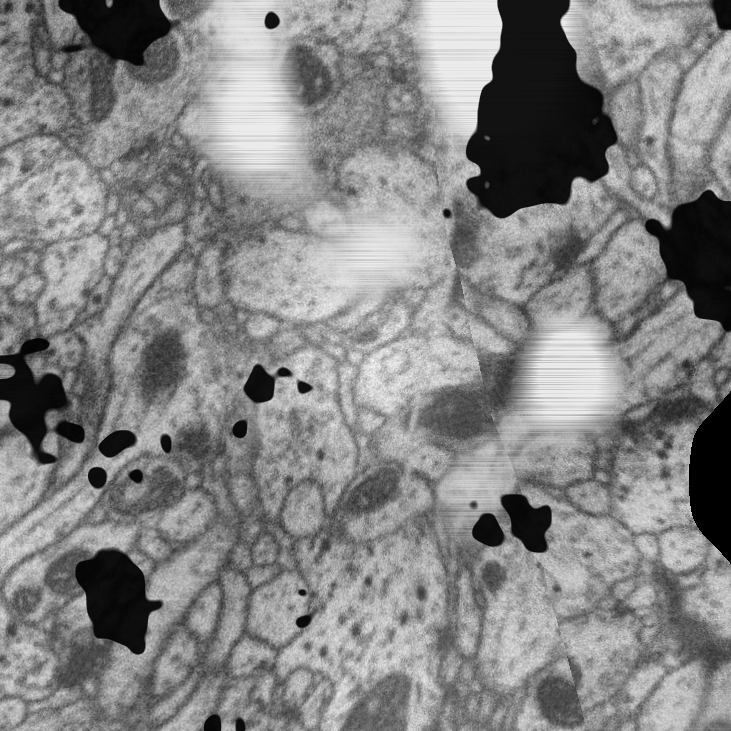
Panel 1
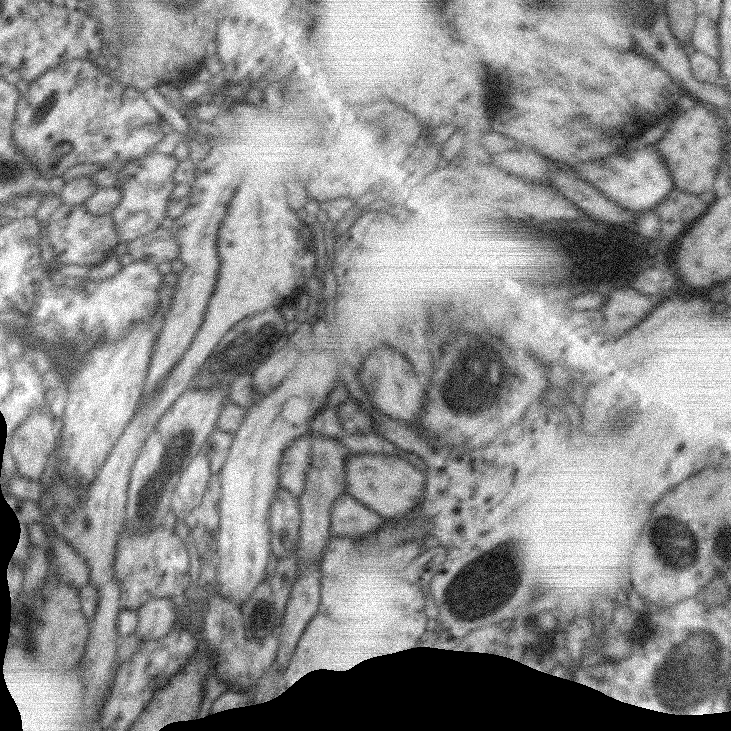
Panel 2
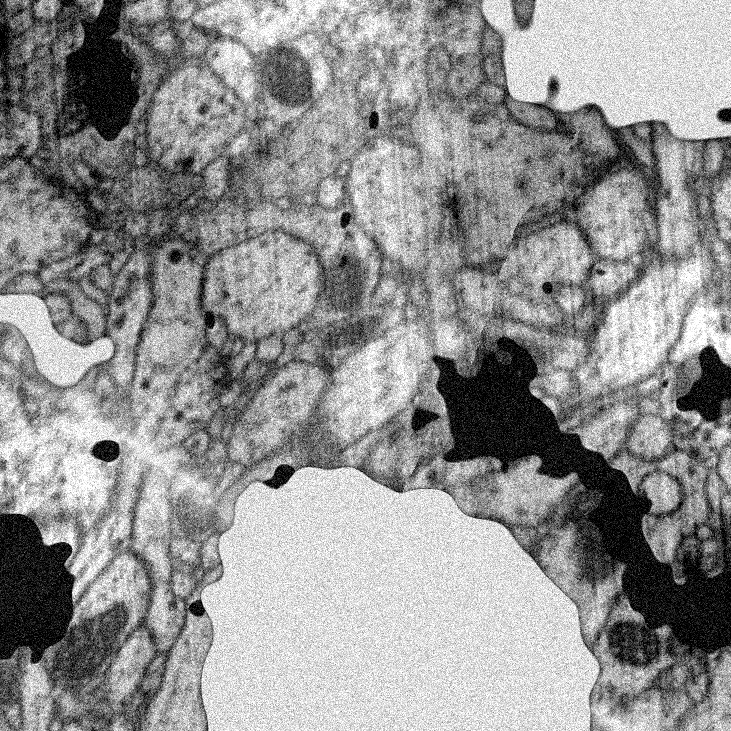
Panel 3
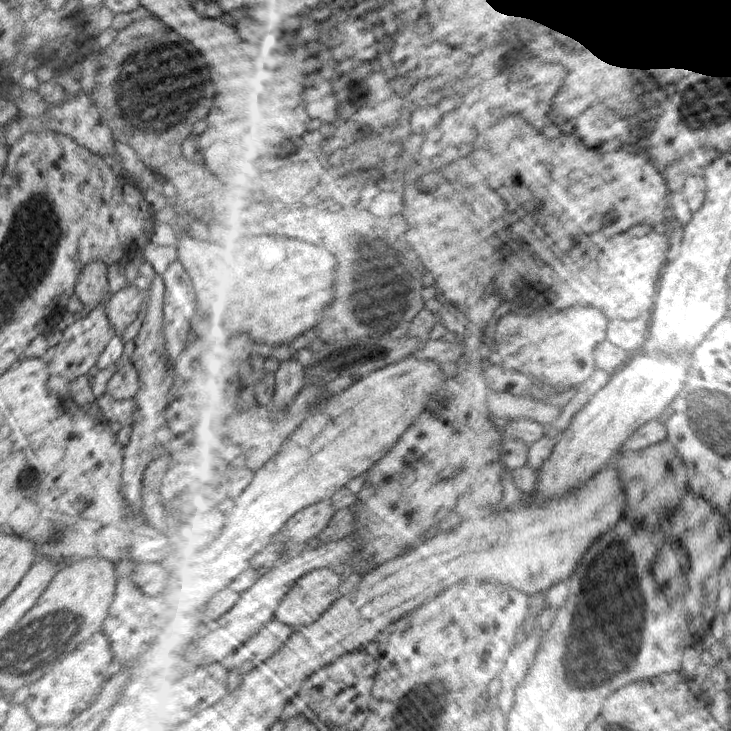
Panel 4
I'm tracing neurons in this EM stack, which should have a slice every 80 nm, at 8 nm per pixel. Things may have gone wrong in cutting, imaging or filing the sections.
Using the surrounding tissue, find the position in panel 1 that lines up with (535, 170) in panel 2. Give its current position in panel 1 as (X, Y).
(484, 311)

